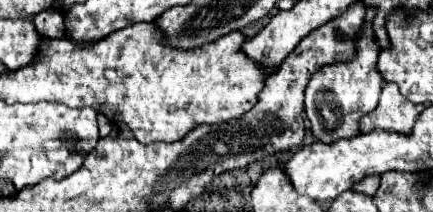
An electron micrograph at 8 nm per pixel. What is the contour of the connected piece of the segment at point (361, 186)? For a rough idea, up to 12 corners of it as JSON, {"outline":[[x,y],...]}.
{"outline":[[379,176],[365,178],[353,186],[355,192],[375,196]]}

